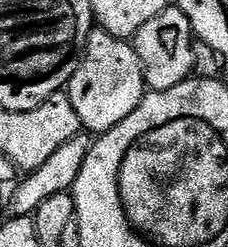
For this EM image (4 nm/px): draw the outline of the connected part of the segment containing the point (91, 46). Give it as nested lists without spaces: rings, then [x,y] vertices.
[[[94,30],[89,34],[85,55],[67,85],[67,95],[75,114],[79,114],[81,127],[89,134],[110,132],[127,114],[141,105],[147,85],[136,47],[130,41]]]

